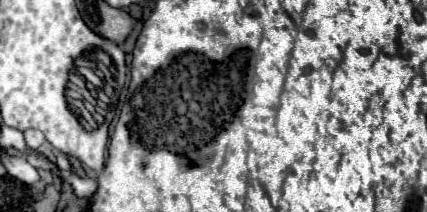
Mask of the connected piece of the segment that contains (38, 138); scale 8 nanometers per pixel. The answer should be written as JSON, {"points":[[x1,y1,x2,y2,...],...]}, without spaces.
{"points":[[25,130,23,134,25,134,25,142,27,142,29,148,35,148,37,150,45,142,45,136,39,130]]}

